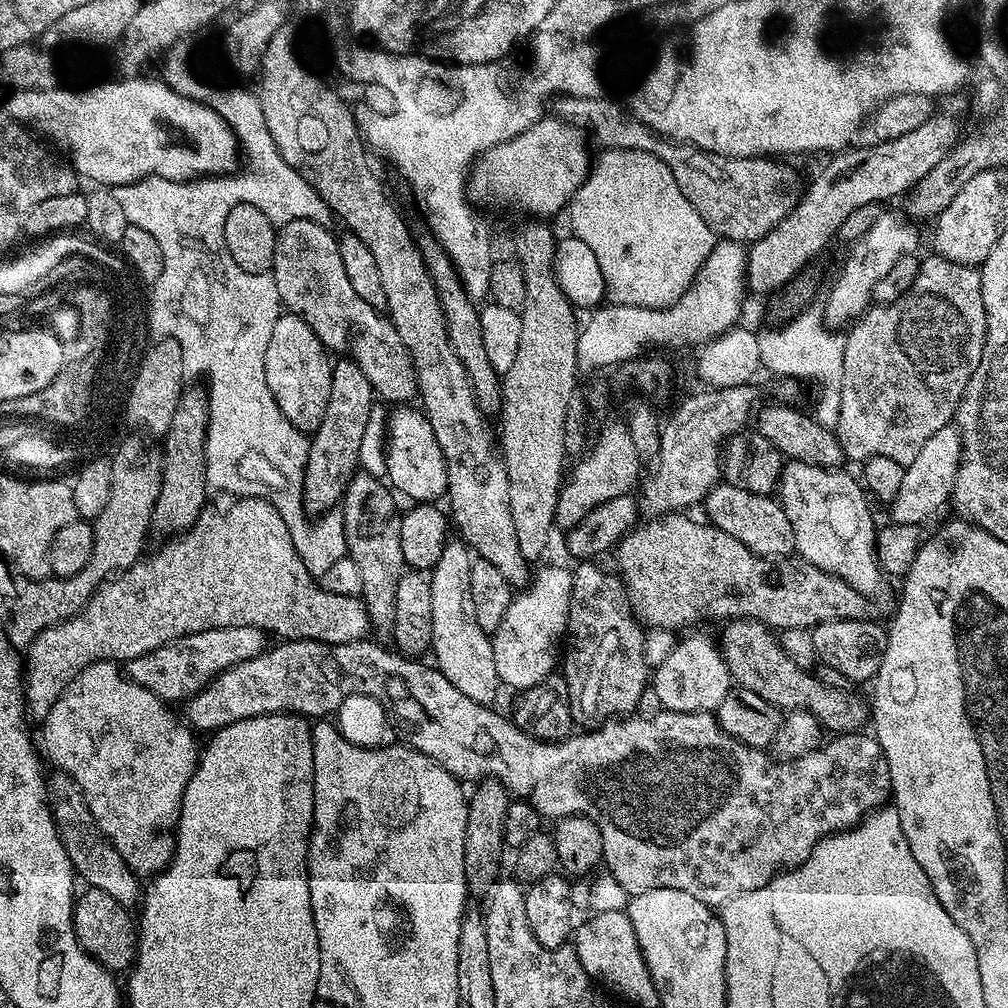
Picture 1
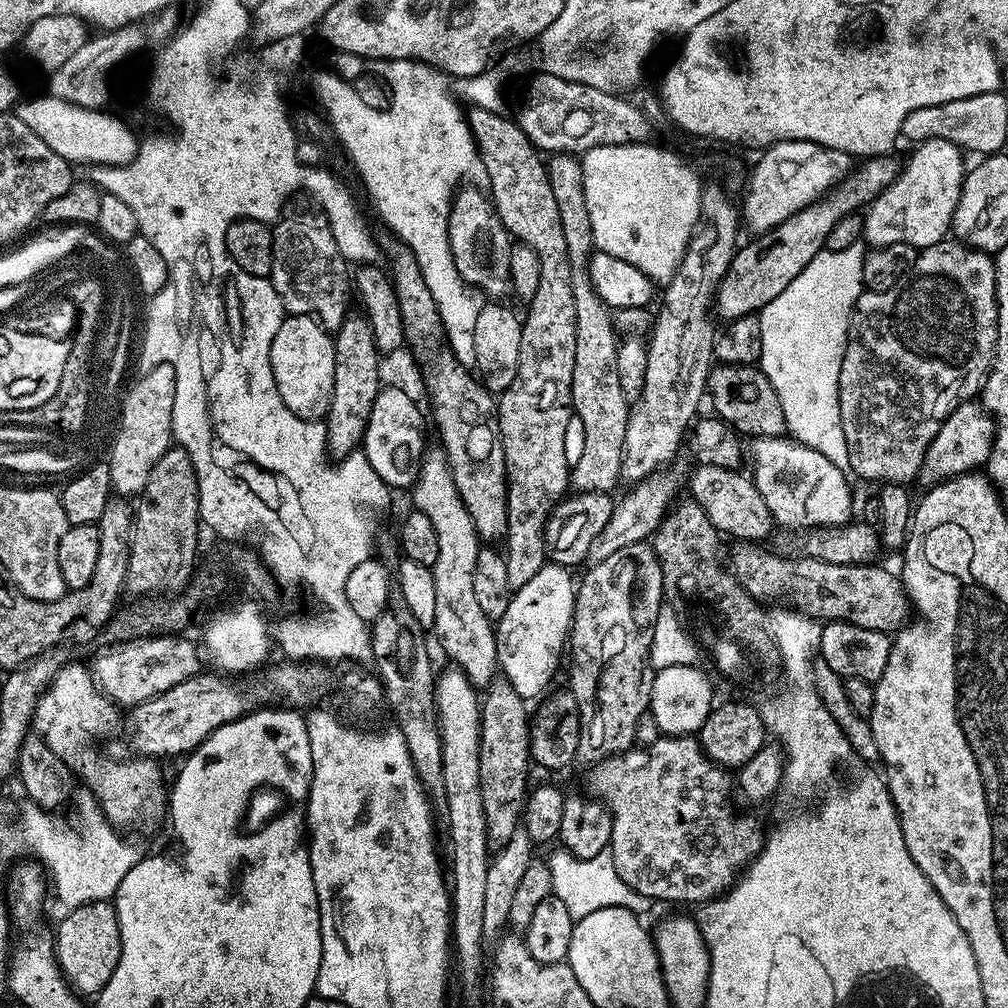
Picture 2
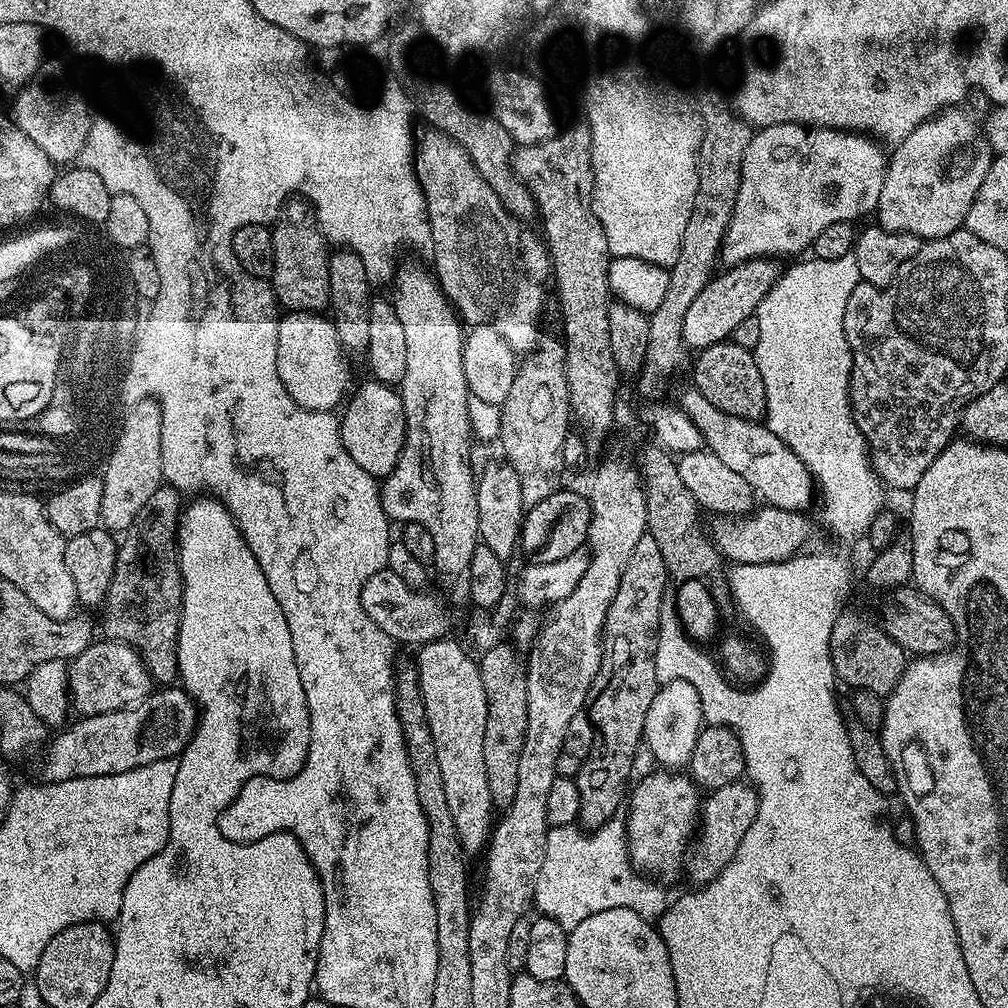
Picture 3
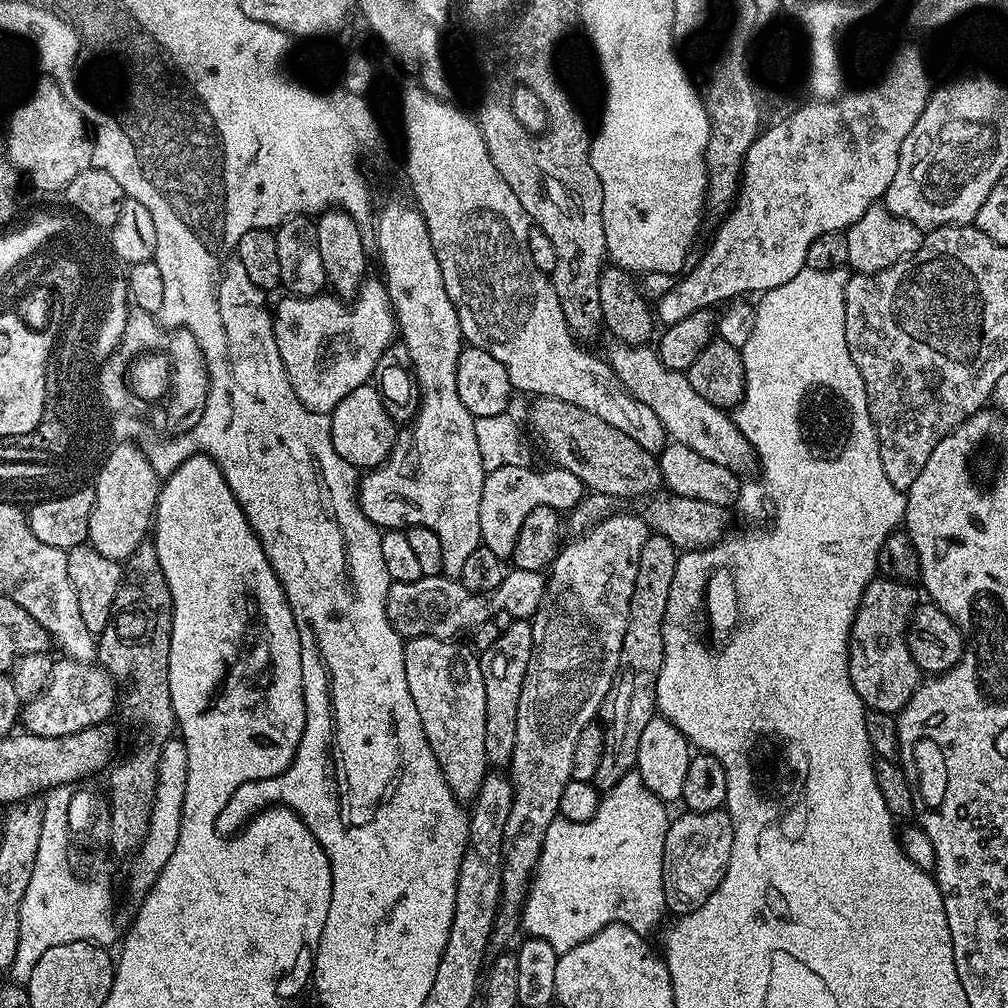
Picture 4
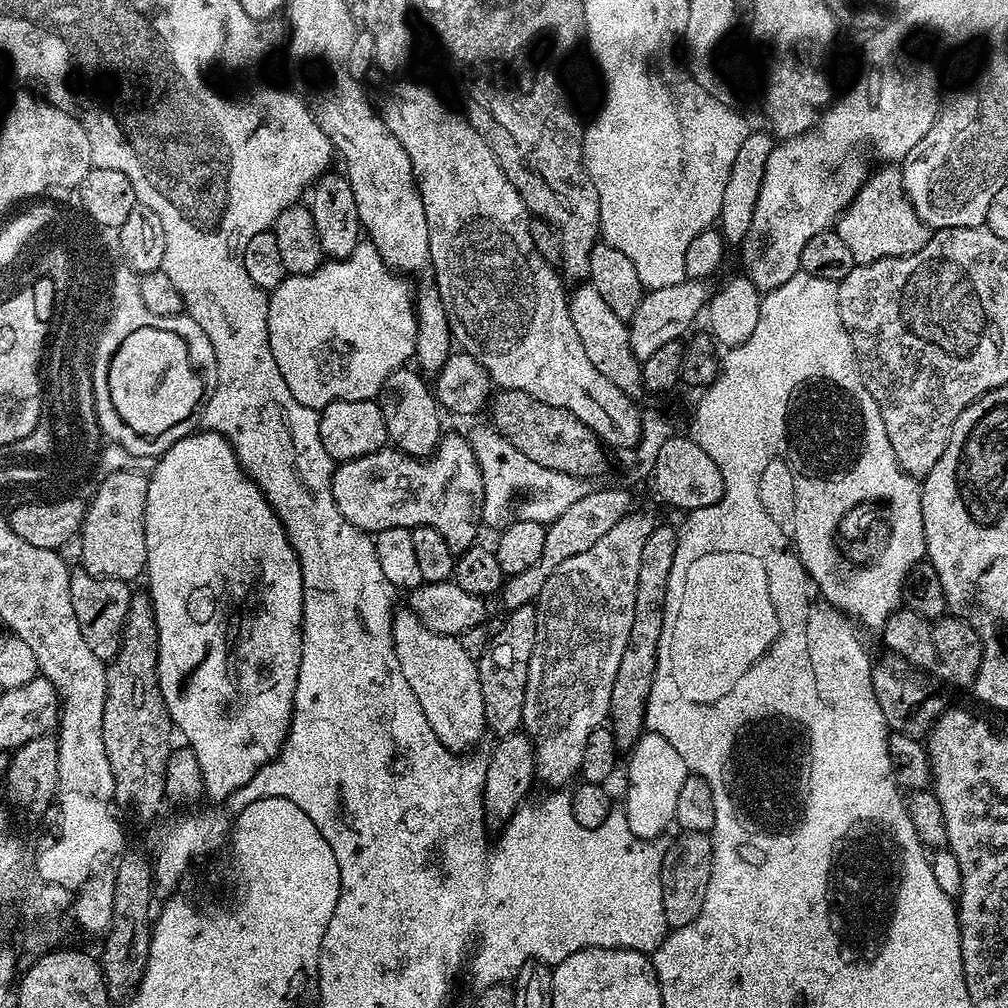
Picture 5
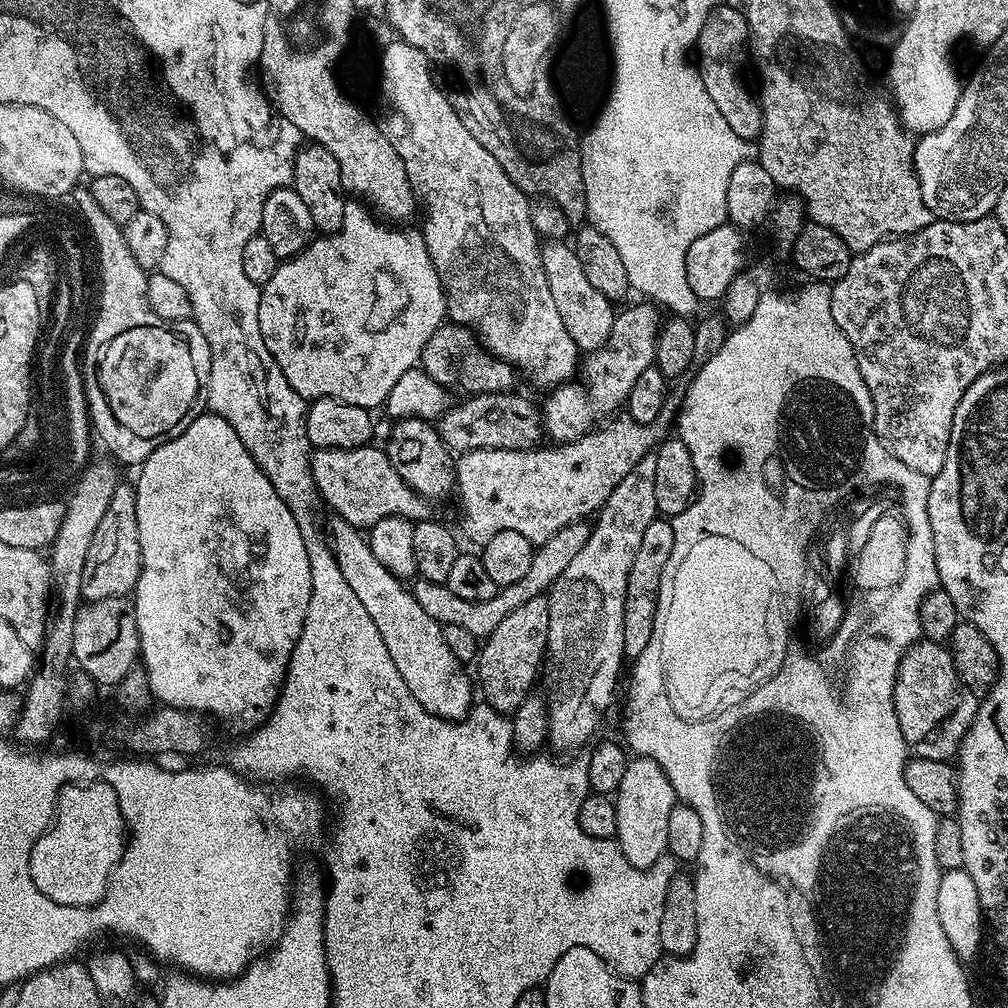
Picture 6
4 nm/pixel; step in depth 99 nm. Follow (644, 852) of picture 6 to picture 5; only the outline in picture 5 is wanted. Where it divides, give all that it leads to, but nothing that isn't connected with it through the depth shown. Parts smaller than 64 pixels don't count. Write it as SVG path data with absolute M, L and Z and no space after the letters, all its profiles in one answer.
M645 731L630 750L628 760L628 797L622 804L622 810L628 819L630 830L640 840L655 840L675 821L674 806L678 806L678 794L682 782L689 776L686 762L670 746L666 738Z

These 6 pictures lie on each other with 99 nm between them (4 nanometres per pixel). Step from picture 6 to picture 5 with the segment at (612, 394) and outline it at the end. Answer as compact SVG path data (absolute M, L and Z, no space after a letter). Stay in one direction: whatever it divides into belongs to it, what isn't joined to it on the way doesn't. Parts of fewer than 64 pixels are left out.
M685 279L674 286L662 286L645 291L638 310L634 310L632 319L627 321L628 341L634 354L643 362L654 354L654 350L666 346L666 342L680 340L683 332L692 324L696 315L705 311L709 302L710 289L703 279Z

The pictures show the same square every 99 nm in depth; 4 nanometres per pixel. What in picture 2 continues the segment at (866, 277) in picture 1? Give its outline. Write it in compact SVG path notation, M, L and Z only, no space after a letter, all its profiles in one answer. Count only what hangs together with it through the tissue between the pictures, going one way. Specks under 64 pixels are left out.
M922 140L913 148L916 149L912 157L903 161L896 180L863 213L862 240L873 249L909 244L919 250L934 246L949 235L954 210L966 183L965 153L949 140Z

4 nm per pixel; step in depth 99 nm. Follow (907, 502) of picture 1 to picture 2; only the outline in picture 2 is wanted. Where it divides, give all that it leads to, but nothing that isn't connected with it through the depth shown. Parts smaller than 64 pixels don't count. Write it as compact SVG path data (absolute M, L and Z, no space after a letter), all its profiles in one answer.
M983 403L960 404L940 423L938 434L934 434L934 442L930 442L926 458L920 467L919 483L931 486L940 484L943 480L953 480L963 472L983 469L990 458L995 437L995 419L984 409Z

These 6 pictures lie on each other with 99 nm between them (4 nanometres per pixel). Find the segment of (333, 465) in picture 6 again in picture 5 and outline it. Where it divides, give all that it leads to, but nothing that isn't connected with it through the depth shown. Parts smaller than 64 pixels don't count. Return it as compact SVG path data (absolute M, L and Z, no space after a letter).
M441 435L431 456L408 456L392 446L335 465L332 493L342 518L363 532L434 526L457 554L477 543L482 529L483 476L467 435Z

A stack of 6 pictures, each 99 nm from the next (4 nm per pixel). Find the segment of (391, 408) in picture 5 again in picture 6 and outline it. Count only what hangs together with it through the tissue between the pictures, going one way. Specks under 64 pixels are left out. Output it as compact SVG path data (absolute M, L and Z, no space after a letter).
M416 416L397 419L392 426L386 451L401 478L420 496L435 498L452 492L457 487L454 453L444 443L439 431L429 421Z

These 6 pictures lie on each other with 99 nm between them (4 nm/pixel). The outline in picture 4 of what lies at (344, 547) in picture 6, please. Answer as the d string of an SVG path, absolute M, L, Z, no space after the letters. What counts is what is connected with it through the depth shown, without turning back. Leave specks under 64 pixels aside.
M414 636L405 643L404 661L406 686L410 686L410 698L414 698L414 706L418 706L418 718L422 718L426 742L430 742L430 750L434 750L434 758L438 758L442 774L456 799L472 802L490 771L486 754L486 686L482 682L480 657L456 640Z

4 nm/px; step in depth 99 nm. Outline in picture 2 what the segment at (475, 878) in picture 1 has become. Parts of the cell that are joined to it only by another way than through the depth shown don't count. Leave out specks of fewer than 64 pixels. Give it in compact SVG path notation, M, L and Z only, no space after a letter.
M496 682L483 693L480 705L480 789L482 814L486 814L486 834L489 849L506 846L521 827L528 784L528 726L530 708L507 682Z

